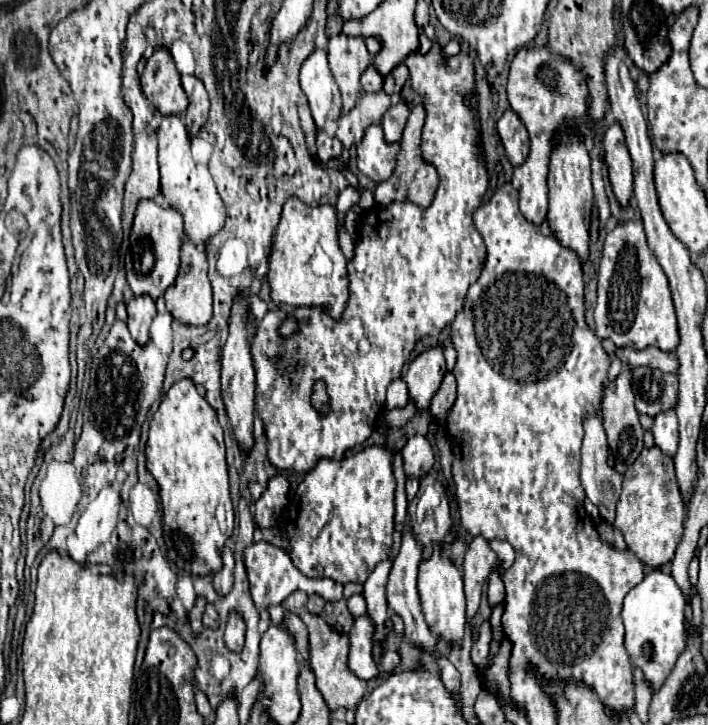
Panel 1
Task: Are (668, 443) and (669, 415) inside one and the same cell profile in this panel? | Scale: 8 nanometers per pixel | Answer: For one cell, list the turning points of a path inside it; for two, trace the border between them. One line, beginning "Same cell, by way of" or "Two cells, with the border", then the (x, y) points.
Same cell, by way of (668, 429)

